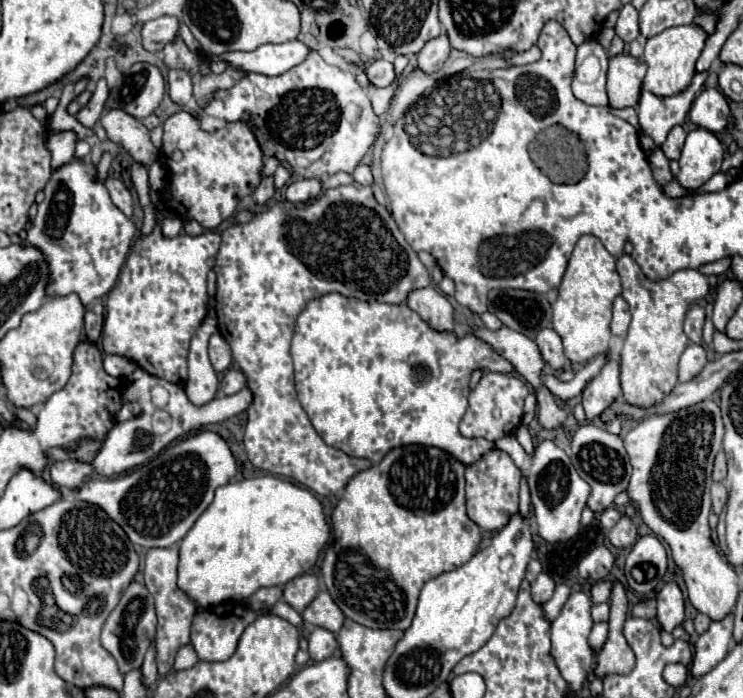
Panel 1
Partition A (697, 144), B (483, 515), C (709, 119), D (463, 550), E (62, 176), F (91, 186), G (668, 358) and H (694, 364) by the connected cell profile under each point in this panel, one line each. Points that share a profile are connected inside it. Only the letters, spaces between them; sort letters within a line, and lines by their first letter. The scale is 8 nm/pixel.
A
B
C
D
E F
G
H

